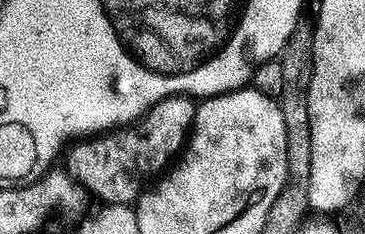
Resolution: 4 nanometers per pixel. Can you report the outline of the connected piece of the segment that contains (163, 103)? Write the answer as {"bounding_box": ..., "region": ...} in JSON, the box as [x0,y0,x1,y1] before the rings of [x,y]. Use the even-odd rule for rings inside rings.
{"bounding_box":[69,94,196,205],"region":[[[186,94],[167,96],[157,101],[130,129],[131,156],[75,164],[69,168],[74,183],[84,184],[97,199],[103,200],[104,205],[134,205],[149,182],[154,181],[180,155],[194,125],[196,107],[196,101]]]}

